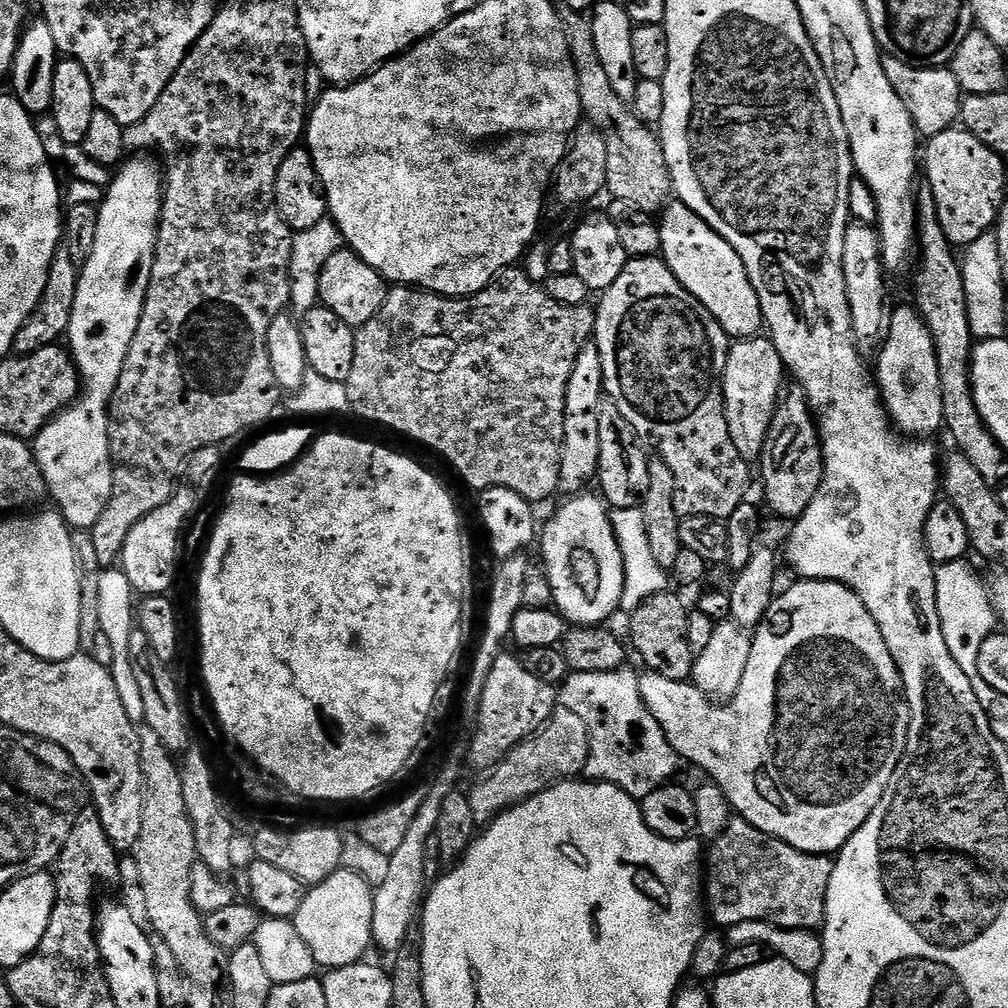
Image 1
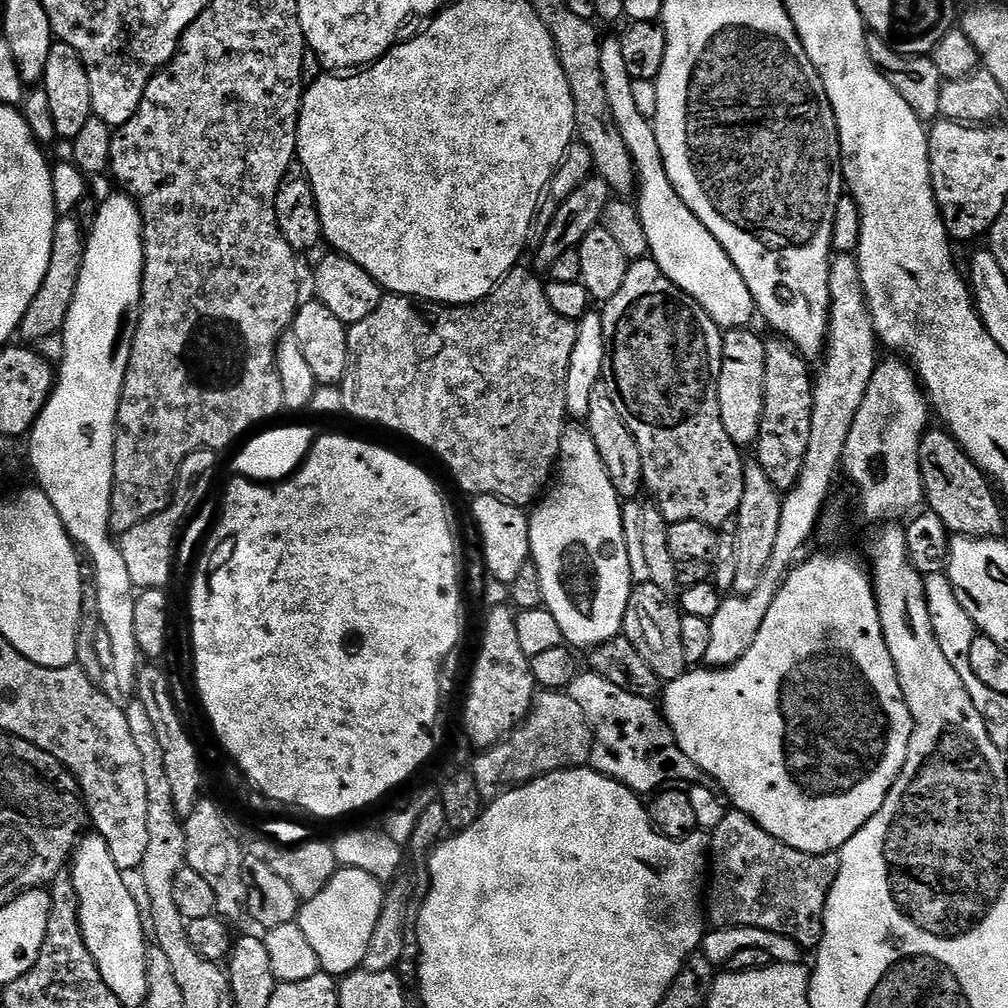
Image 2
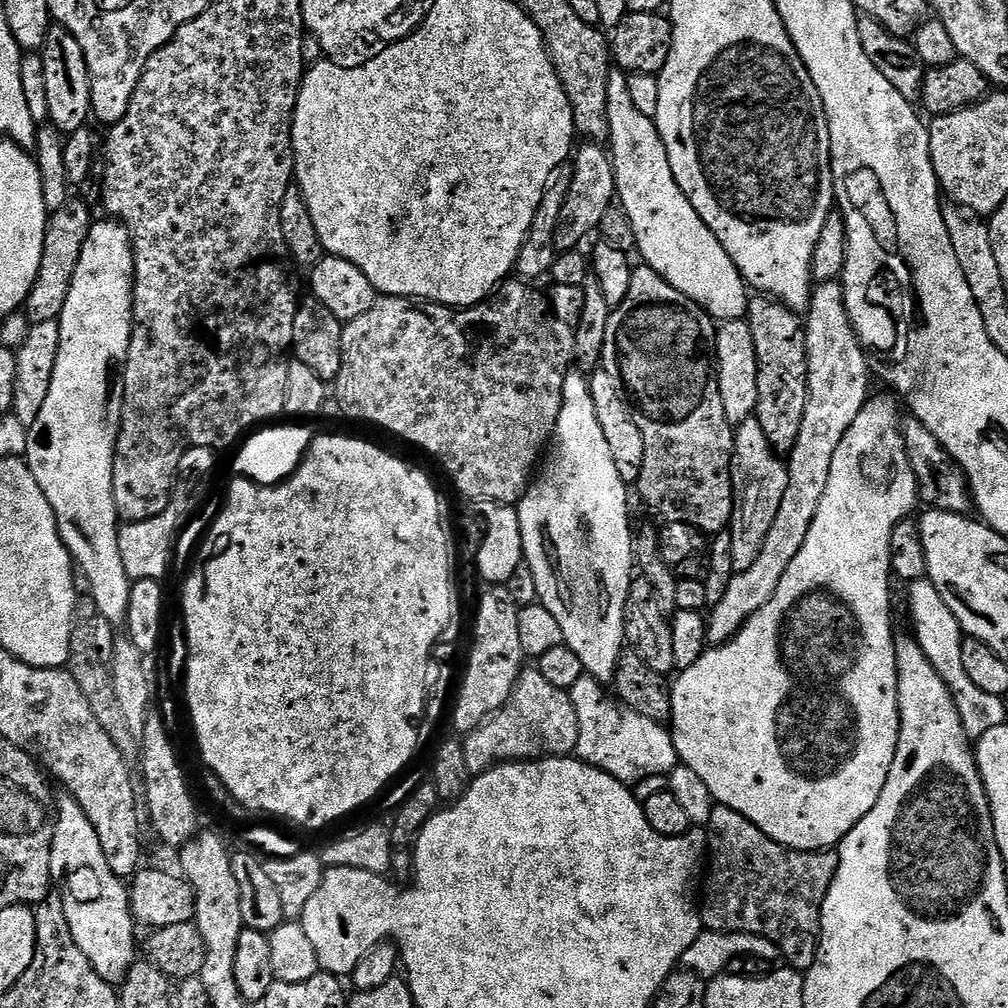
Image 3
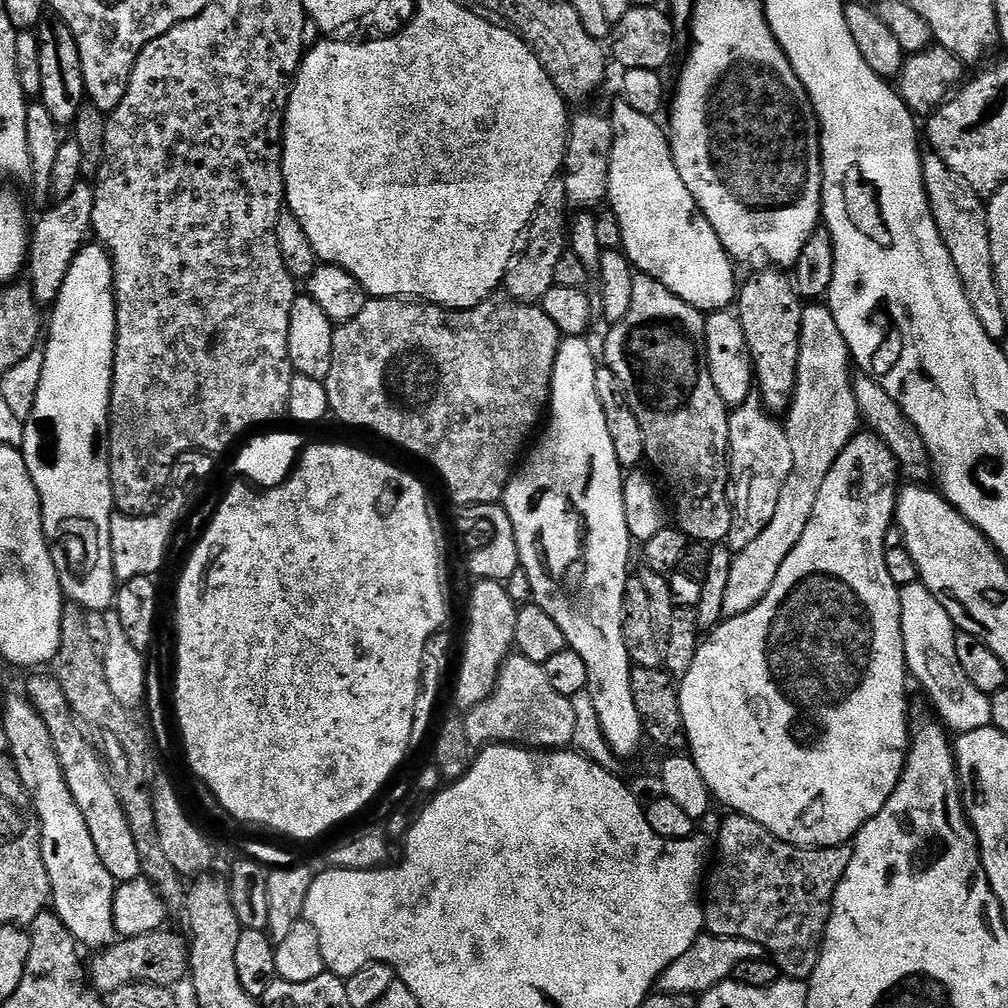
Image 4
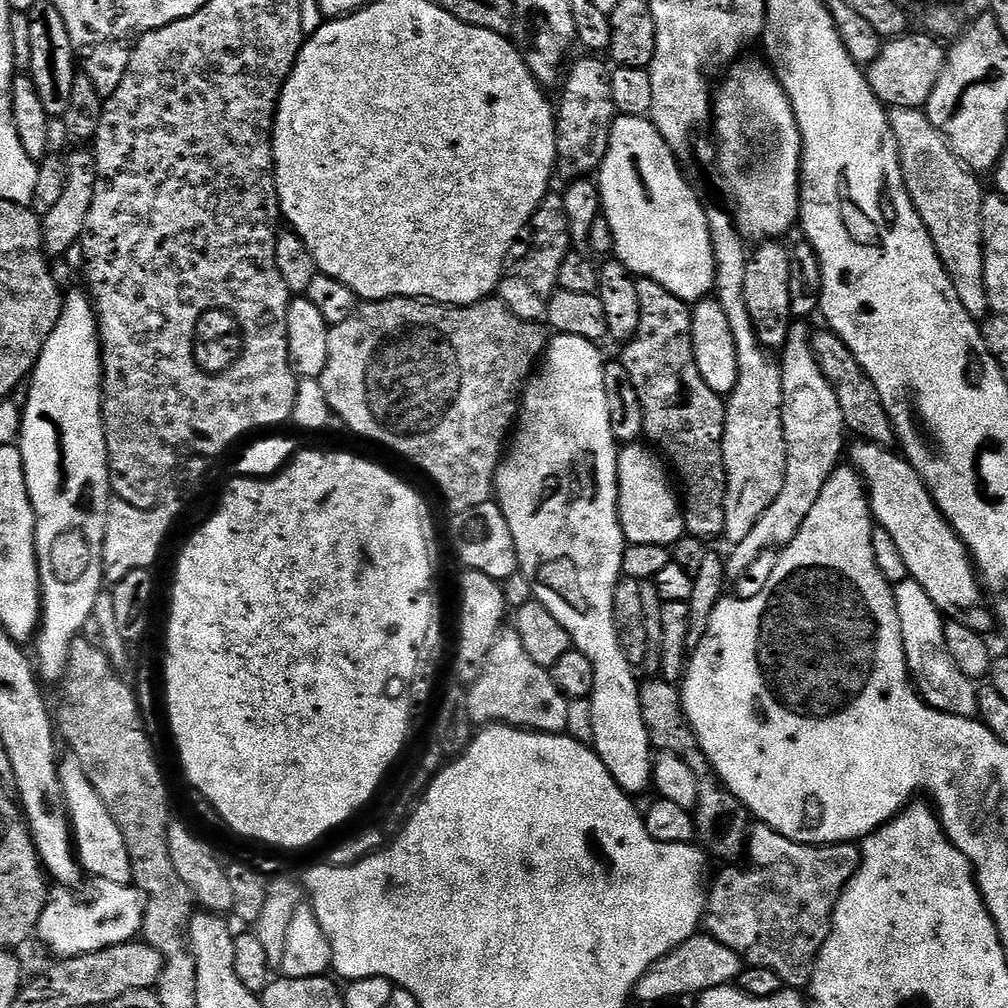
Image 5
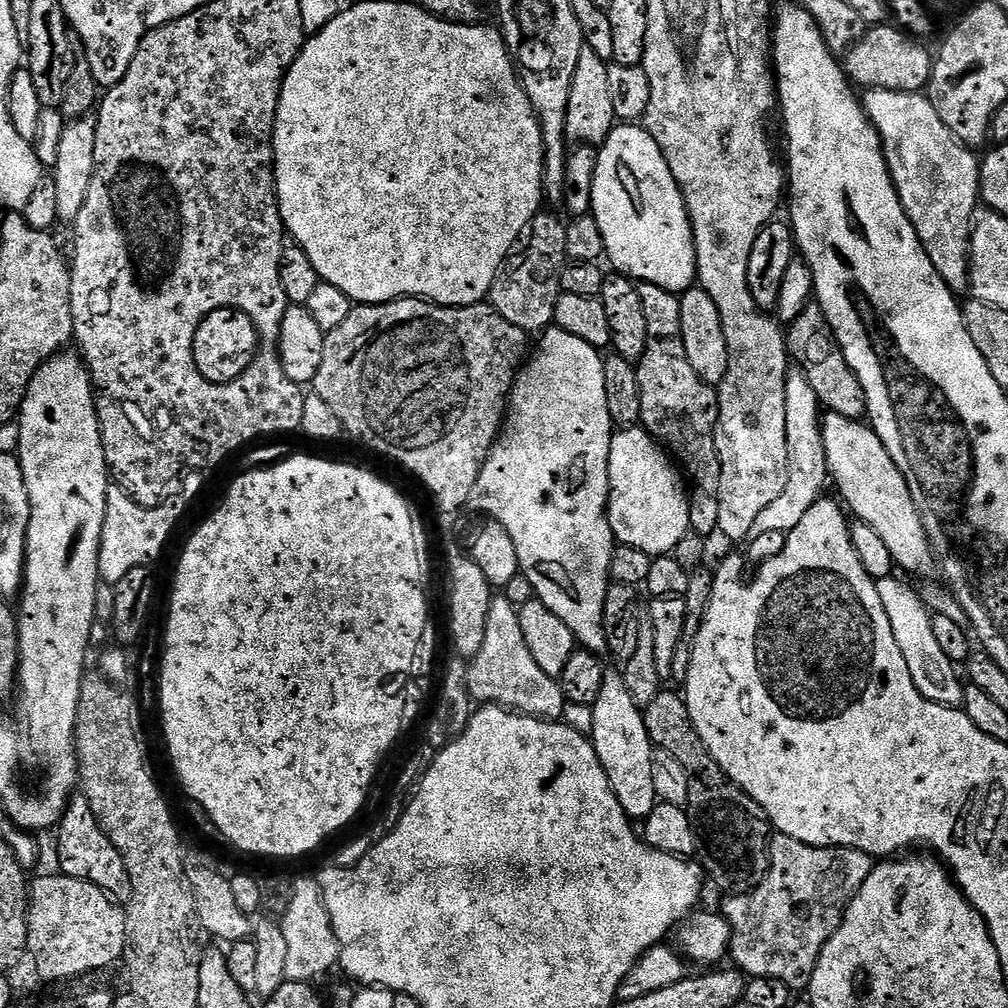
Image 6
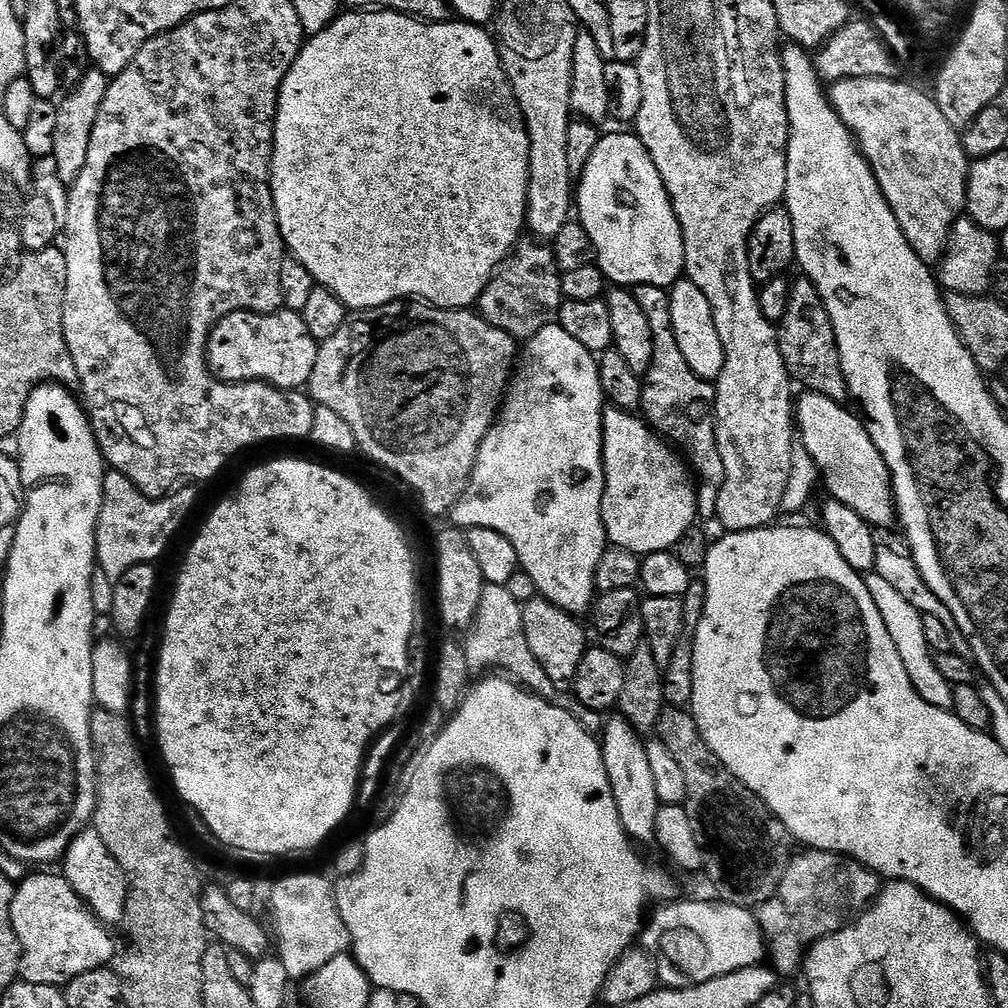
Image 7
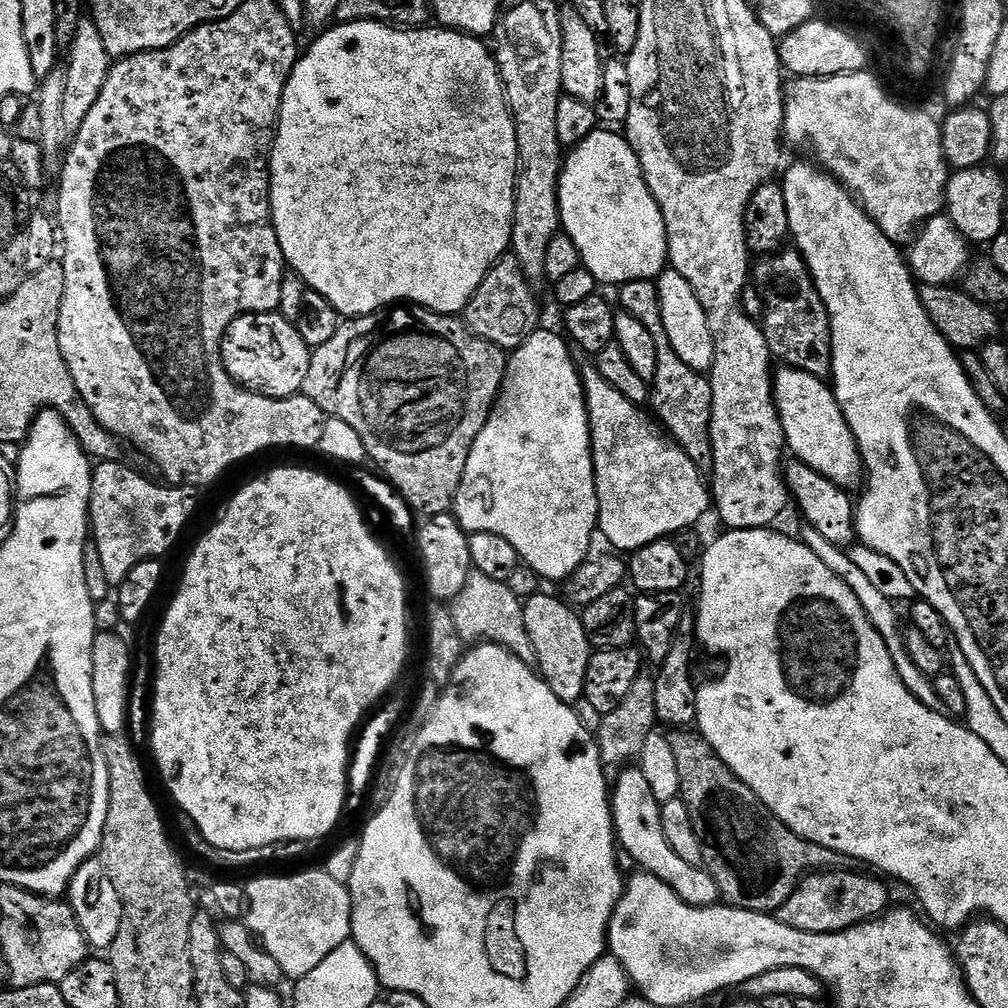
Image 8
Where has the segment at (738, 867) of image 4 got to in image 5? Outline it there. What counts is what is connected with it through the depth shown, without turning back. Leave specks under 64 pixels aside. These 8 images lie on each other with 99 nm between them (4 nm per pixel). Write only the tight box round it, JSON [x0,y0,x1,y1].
[706,822,860,990]

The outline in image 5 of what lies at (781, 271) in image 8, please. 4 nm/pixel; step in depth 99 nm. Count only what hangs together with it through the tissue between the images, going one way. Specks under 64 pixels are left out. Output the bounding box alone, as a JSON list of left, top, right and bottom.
[812,330,897,445]

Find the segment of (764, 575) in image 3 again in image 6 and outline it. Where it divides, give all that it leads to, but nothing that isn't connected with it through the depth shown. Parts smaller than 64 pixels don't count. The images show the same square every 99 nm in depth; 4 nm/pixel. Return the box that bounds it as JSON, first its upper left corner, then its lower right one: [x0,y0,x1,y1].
[754,370,830,534]

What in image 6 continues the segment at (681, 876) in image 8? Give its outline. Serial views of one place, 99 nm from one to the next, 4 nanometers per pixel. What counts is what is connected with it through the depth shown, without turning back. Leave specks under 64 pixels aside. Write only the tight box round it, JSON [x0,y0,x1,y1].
[590,671,658,822]

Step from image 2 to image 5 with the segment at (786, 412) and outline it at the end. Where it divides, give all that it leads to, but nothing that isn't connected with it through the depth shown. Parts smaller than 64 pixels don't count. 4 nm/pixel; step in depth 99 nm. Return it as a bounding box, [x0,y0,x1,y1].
[746,239,794,350]

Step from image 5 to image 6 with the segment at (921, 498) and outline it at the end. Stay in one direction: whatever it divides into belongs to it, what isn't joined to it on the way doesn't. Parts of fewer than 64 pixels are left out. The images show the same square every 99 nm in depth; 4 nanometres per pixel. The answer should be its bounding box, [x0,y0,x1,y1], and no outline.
[822,412,938,576]

